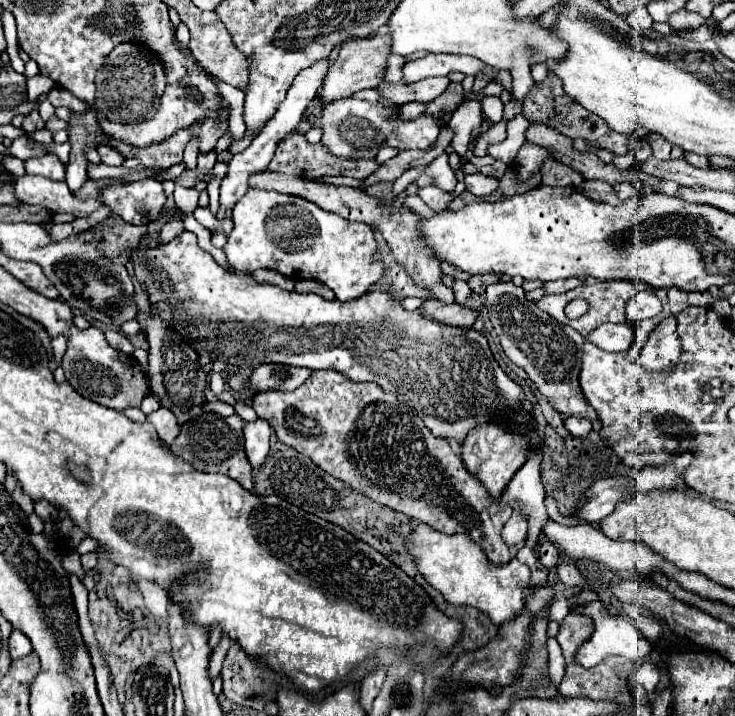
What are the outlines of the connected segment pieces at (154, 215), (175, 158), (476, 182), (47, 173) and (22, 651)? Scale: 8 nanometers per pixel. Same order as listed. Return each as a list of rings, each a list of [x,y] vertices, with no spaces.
[[[116,179],[100,187],[100,201],[110,205],[112,213],[120,215],[126,223],[142,225],[160,217],[166,197],[162,183],[156,179],[138,179],[132,183]]]
[[[182,129],[168,137],[160,147],[152,145],[150,149],[136,149],[136,158],[142,162],[146,168],[168,169],[172,165],[182,163],[182,153],[186,143],[192,137],[192,129]]]
[[[482,173],[466,175],[464,183],[466,183],[466,189],[468,189],[472,195],[476,195],[476,197],[486,197],[486,195],[490,195],[490,193],[498,187],[498,179],[486,177],[486,175],[482,175]]]
[[[44,155],[38,159],[26,161],[26,173],[60,181],[60,179],[64,179],[64,165],[60,163],[60,159],[56,155]]]
[[[12,631],[12,635],[10,635],[10,657],[20,659],[20,657],[28,655],[30,651],[32,651],[32,645],[30,645],[28,637],[20,631]]]

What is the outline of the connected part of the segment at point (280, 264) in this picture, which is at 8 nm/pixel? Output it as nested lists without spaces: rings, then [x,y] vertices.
[[[248,189],[248,193],[234,205],[234,229],[228,237],[224,253],[228,263],[240,273],[254,273],[256,269],[274,269],[294,281],[298,279],[316,279],[328,285],[338,301],[358,299],[368,291],[382,277],[382,263],[376,261],[372,255],[376,253],[376,239],[372,227],[366,223],[346,221],[338,217],[338,213],[326,213],[324,209],[314,207],[302,197],[274,193],[274,191],[260,191]]]

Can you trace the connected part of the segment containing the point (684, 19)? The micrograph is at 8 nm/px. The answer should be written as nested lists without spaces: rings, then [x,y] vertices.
[[[680,9],[680,11],[676,11],[676,13],[670,15],[670,21],[668,21],[668,23],[670,23],[674,29],[684,29],[684,27],[700,27],[700,25],[708,23],[708,19],[702,19],[702,17],[696,15],[696,13],[688,13],[688,11]]]

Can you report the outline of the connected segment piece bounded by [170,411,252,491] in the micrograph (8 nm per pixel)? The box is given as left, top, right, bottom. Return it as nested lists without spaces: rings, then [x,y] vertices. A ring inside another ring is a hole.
[[[202,413],[200,417],[194,417],[186,425],[182,425],[180,435],[170,445],[172,453],[188,461],[194,469],[204,473],[224,473],[232,479],[236,479],[244,489],[252,489],[252,467],[244,453],[244,439],[242,439],[242,419],[238,415],[222,417],[218,413]],[[224,445],[224,447],[220,447]]]

